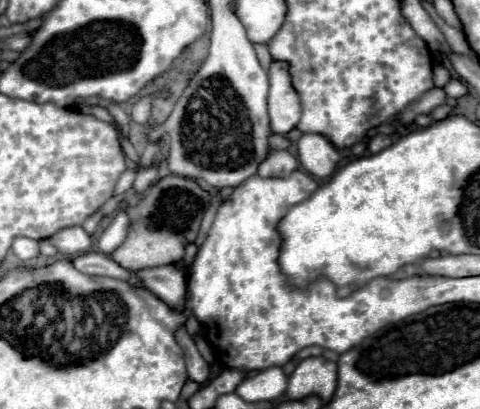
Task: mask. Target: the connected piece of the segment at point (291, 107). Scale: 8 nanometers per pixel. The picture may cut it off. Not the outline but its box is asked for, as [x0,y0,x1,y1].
[268,61,300,135]

